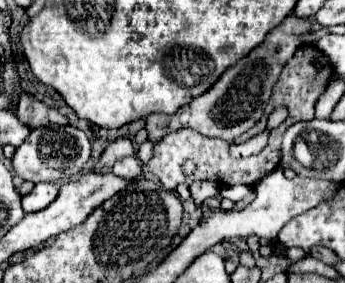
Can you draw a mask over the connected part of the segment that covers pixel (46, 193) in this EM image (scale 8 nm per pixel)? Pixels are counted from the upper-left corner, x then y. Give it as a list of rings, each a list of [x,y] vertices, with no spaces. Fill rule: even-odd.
[[[36,184],[32,192],[22,196],[22,210],[24,212],[38,212],[44,210],[54,198],[58,196],[58,184]]]

